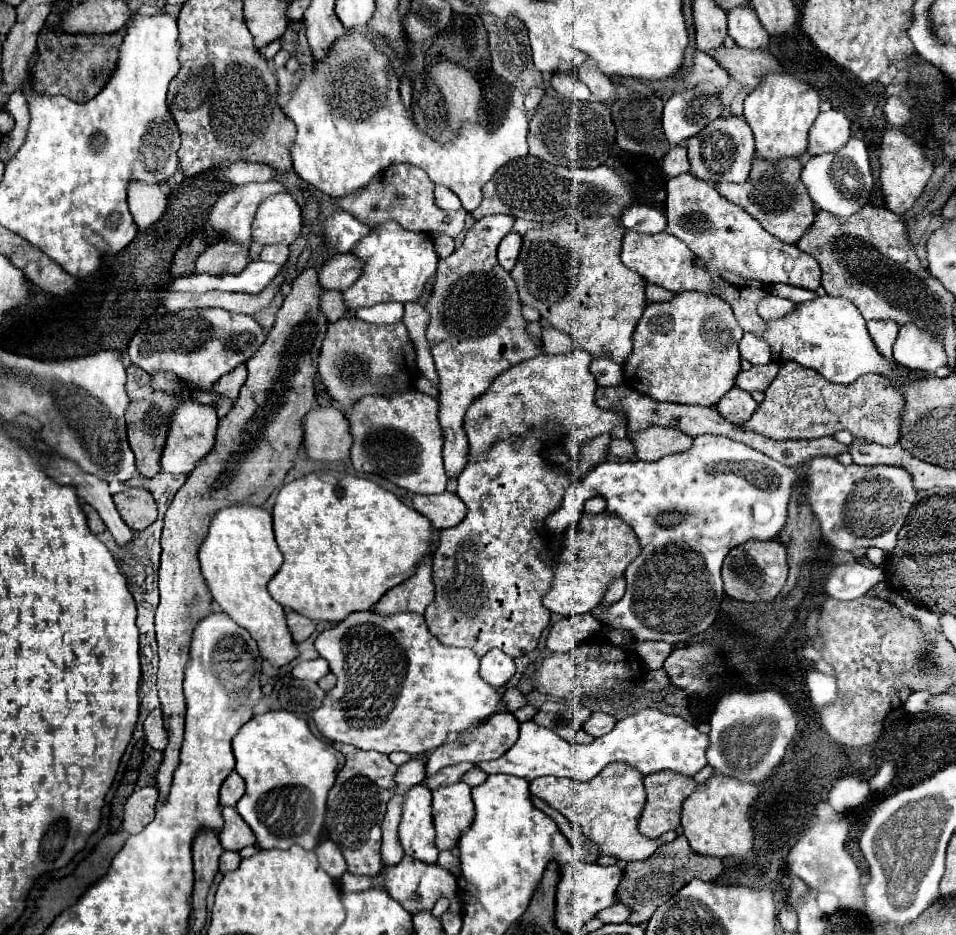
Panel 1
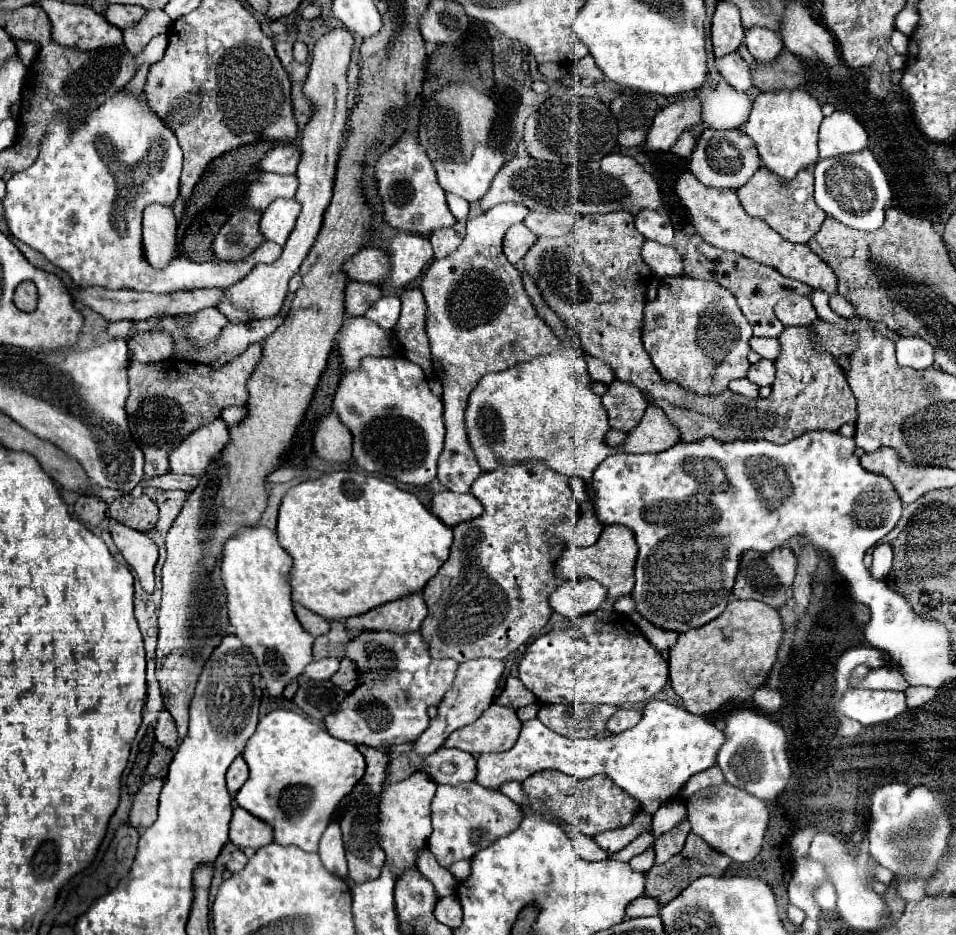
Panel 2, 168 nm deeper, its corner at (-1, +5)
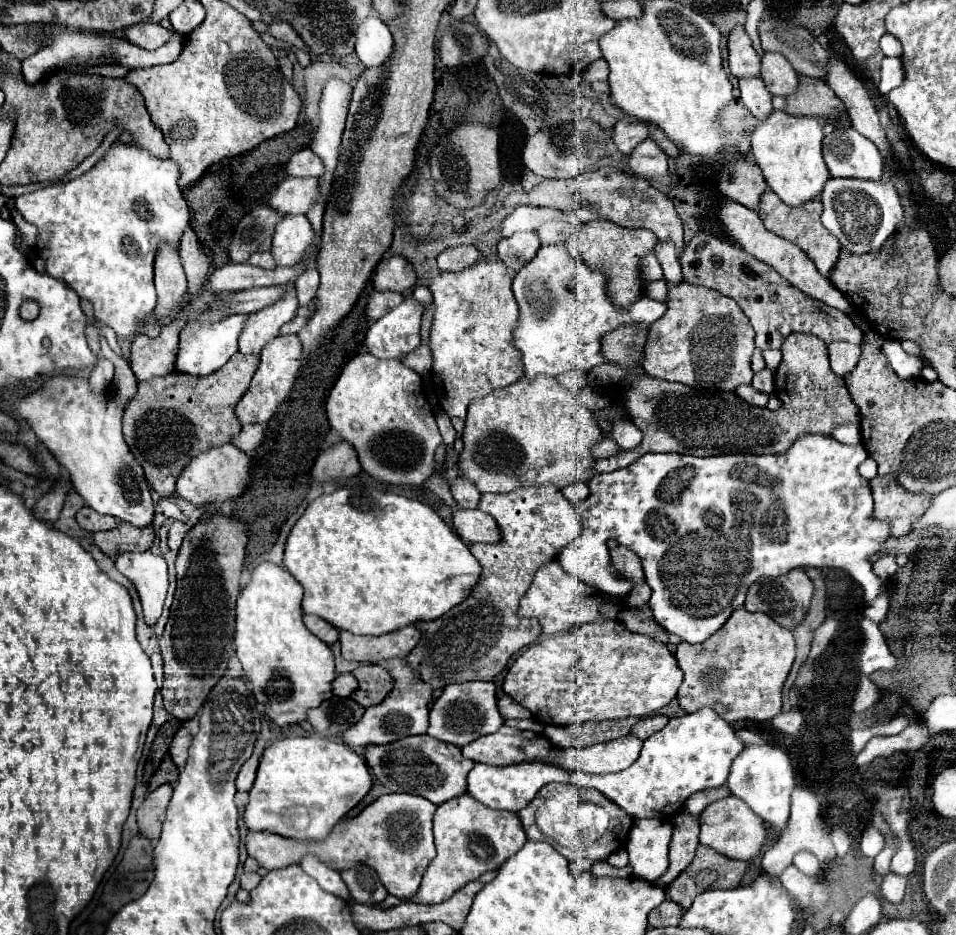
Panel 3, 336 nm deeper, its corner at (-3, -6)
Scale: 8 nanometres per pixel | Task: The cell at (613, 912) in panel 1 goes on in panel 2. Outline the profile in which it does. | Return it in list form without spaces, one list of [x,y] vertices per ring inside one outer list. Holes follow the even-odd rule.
[[[642,896],[642,898],[636,898],[636,900],[628,906],[626,916],[628,916],[628,918],[638,918],[638,916],[658,916],[658,914],[660,914],[660,908],[662,908],[662,904],[656,902],[656,898]]]

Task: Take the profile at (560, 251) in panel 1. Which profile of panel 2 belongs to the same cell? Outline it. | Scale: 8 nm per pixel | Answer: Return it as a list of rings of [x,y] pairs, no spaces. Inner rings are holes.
[[[610,212],[610,214],[588,214],[580,216],[570,232],[558,238],[538,238],[530,252],[520,262],[520,270],[526,270],[532,280],[538,284],[548,306],[566,322],[574,324],[580,334],[584,350],[606,362],[618,380],[632,382],[650,404],[664,410],[668,420],[680,430],[682,442],[696,442],[706,436],[712,436],[720,442],[732,440],[770,440],[774,444],[786,444],[792,438],[808,432],[808,430],[830,430],[836,432],[842,424],[856,422],[857,401],[854,397],[844,370],[835,362],[830,353],[816,348],[814,332],[806,326],[786,328],[778,342],[782,346],[780,356],[776,358],[776,380],[772,384],[772,394],[768,398],[744,398],[740,394],[732,394],[724,390],[722,394],[696,394],[692,390],[684,390],[674,382],[664,382],[656,372],[650,356],[642,346],[642,326],[644,326],[644,304],[646,290],[652,282],[652,272],[648,264],[640,256],[640,246],[646,240],[634,226],[634,216],[628,212]]]

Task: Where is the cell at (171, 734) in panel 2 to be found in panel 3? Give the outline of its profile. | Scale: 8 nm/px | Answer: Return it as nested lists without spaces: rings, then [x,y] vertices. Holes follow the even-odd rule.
[[[180,727],[180,729],[176,731],[176,735],[172,737],[172,743],[170,743],[170,755],[172,755],[172,759],[176,761],[176,765],[178,765],[180,769],[182,769],[182,765],[186,763],[190,741],[192,741],[192,735],[190,735],[184,727]]]

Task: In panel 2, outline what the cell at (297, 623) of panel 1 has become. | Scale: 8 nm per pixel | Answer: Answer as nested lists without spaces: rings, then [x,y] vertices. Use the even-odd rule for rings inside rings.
[[[294,604],[294,612],[296,612],[296,616],[298,616],[300,624],[304,626],[304,630],[308,630],[312,636],[328,634],[330,624],[328,624],[328,620],[324,620],[322,616],[318,616],[318,614],[310,612],[308,608],[304,608],[304,606],[300,606],[300,604]]]

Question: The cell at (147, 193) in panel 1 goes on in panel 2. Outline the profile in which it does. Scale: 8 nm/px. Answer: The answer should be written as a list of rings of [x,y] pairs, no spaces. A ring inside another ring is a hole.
[[[150,204],[144,210],[144,250],[152,268],[162,270],[178,258],[176,250],[176,218],[162,204]]]

